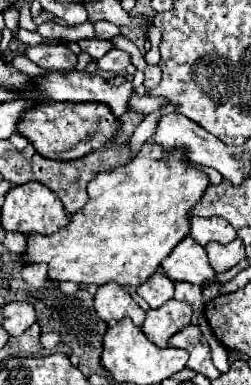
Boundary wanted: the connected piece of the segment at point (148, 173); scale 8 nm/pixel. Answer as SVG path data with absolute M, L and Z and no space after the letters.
M146 142L132 162L128 162L126 166L118 166L110 172L100 172L92 178L92 182L88 182L86 206L72 214L70 222L64 228L60 228L52 236L28 234L26 250L20 260L24 260L24 264L46 262L48 278L56 282L70 280L78 286L102 286L112 280L120 286L136 288L144 280L148 280L148 276L152 276L160 268L160 262L172 252L172 248L184 236L188 236L190 222L186 212L200 200L208 184L208 178L184 160L184 152L176 150L172 156L164 156L164 152L156 148L156 144Z

